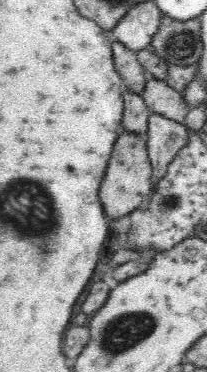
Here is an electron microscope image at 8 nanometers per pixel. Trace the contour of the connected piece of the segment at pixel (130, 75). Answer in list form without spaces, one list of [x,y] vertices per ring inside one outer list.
[[[111,40],[110,46],[114,66],[123,78],[126,89],[141,94],[145,85],[146,74],[137,59],[136,51],[129,49],[125,44],[117,40]]]

